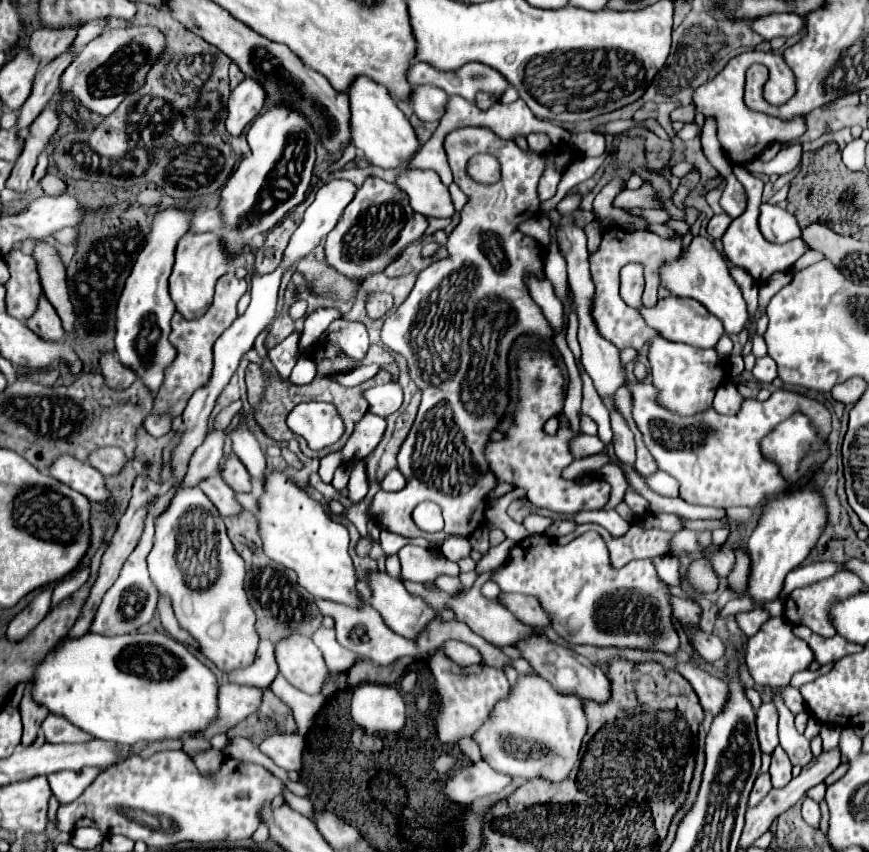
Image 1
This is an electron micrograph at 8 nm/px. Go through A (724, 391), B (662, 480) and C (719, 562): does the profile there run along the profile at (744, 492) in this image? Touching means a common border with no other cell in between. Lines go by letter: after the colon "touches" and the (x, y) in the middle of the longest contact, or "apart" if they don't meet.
A: touches (726, 413)
B: touches (674, 480)
C: apart

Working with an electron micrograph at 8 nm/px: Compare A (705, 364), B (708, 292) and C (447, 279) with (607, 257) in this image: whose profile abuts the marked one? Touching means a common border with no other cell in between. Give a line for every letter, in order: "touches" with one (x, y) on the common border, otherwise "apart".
A: touches (652, 339)
B: touches (666, 264)
C: apart

